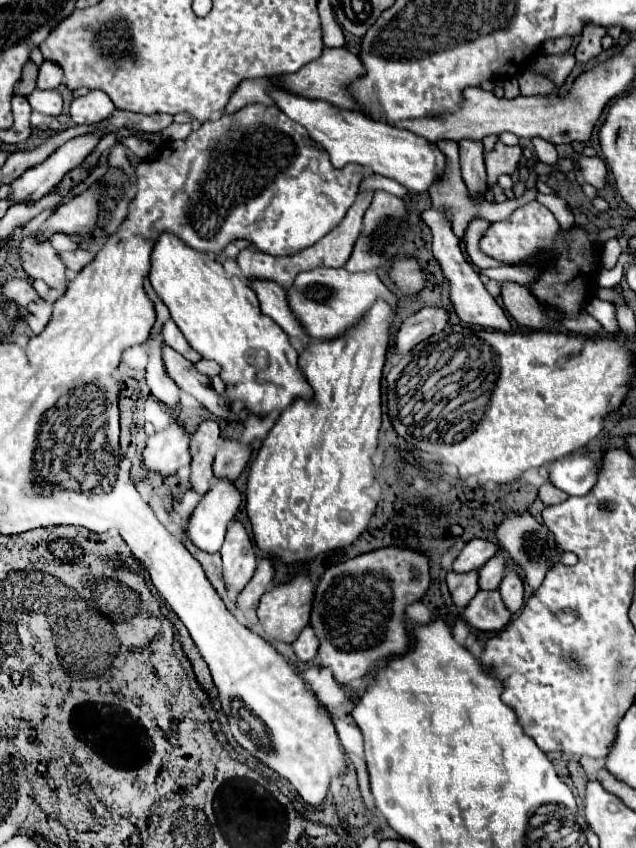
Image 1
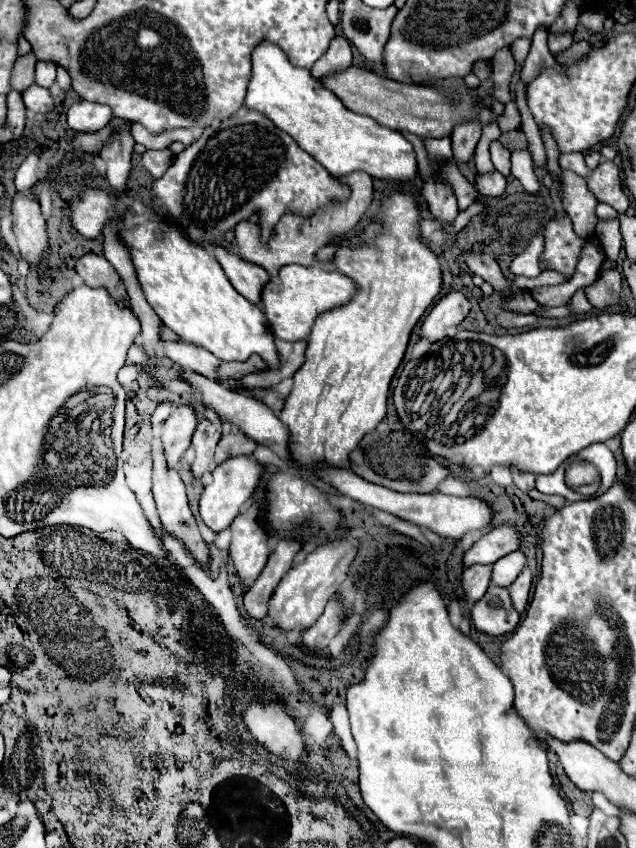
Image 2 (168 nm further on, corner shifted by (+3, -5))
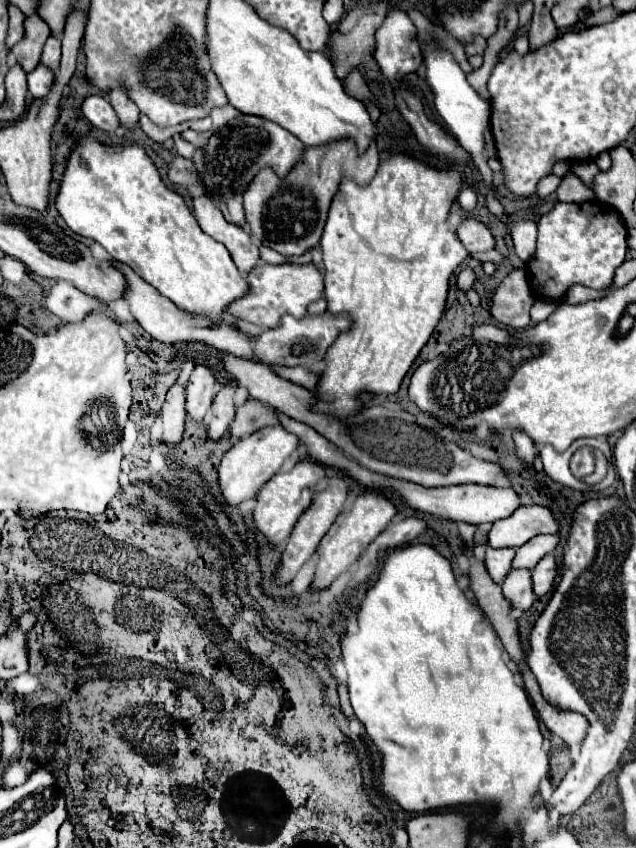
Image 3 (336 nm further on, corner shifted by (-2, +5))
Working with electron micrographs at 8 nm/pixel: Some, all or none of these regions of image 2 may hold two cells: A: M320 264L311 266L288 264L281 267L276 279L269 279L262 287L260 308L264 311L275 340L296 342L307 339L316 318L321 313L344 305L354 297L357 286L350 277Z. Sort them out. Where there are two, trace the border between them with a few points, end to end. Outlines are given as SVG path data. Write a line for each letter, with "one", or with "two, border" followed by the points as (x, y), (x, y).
A: one

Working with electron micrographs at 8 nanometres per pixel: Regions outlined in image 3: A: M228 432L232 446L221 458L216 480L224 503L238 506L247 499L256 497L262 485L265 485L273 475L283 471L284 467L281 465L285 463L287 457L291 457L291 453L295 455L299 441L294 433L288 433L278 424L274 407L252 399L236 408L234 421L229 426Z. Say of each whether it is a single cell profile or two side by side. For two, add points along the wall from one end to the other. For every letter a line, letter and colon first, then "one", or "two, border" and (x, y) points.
A: two, border (277, 424), (264, 426), (232, 444)

